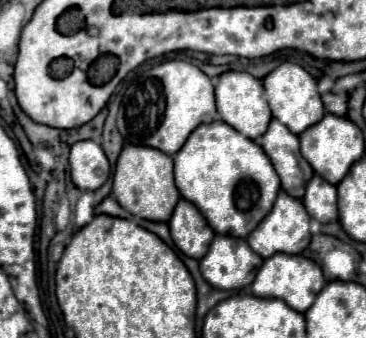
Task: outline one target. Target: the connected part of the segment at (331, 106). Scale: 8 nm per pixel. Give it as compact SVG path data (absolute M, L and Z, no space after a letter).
M324 93L322 103L326 113L338 113L338 117L346 115L346 95L336 95L336 93Z

